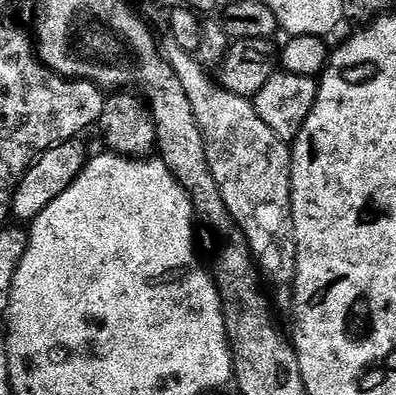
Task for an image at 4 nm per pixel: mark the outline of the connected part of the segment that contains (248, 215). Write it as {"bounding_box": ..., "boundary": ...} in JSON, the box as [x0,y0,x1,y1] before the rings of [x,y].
{"bounding_box":[169,49,295,284],"boundary":[[[174,49],[173,54],[169,56],[169,60],[172,68],[177,76],[177,80],[181,83],[181,88],[185,92],[189,100],[190,107],[193,108],[194,120],[198,124],[200,132],[202,132],[203,143],[206,150],[206,162],[209,164],[211,175],[214,178],[214,182],[218,186],[218,192],[222,196],[222,202],[226,206],[226,210],[230,212],[230,216],[235,221],[235,225],[245,235],[247,245],[251,249],[251,253],[256,258],[260,271],[267,277],[277,283],[285,284],[292,283],[295,277],[295,245],[292,240],[291,233],[291,149],[290,145],[282,138],[279,138],[271,128],[260,118],[260,114],[256,112],[254,103],[245,97],[237,96],[235,93],[229,92],[220,83],[214,82],[214,79],[210,78],[210,74],[204,67],[200,65],[198,59],[195,59],[190,53]]]}

